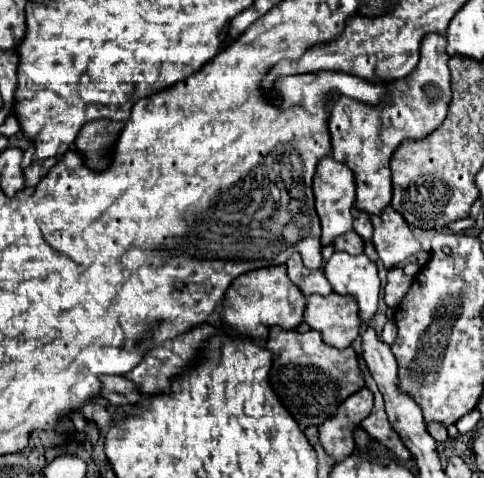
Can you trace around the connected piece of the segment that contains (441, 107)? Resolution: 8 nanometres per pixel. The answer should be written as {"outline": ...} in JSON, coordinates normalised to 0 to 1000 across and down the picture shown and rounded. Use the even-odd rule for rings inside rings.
{"outline":[[[886,69],[870,94],[866,136],[849,157],[824,169],[800,174],[800,199],[787,220],[750,220],[725,203],[696,203],[680,236],[684,324],[721,345],[738,374],[733,433],[758,446],[787,446],[808,425],[808,354],[804,337],[812,316],[833,291],[866,291],[886,282],[924,245],[932,215],[932,153],[924,140],[928,115],[919,107],[924,86],[915,73]]]}

